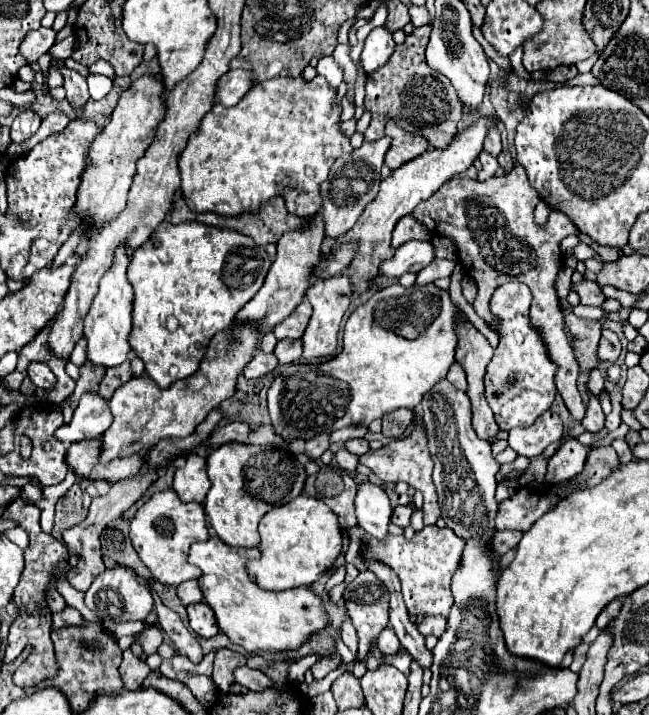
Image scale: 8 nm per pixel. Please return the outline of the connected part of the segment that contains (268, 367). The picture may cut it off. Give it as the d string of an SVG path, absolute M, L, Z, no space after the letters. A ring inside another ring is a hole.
M256 350L254 358L244 368L244 376L246 378L262 378L264 374L270 374L276 368L276 364L278 364L278 360L274 358L274 354L264 354L262 350Z

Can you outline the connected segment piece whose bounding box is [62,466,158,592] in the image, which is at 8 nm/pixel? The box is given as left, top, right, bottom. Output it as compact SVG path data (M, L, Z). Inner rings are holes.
M146 466L140 474L136 474L132 478L124 478L124 480L118 480L118 482L112 482L112 486L110 486L110 490L108 490L106 496L96 496L92 500L88 516L78 526L72 526L72 528L68 528L64 532L64 536L62 536L64 544L68 546L68 550L72 550L72 552L76 552L80 556L80 562L74 568L70 568L68 574L66 574L68 582L76 590L86 592L86 588L90 586L90 582L98 574L102 574L102 570L106 570L106 566L102 562L102 554L100 554L100 534L106 528L106 524L112 522L112 520L116 520L116 518L120 518L124 510L128 510L134 502L138 502L144 496L144 492L150 488L150 484L156 482L156 478L158 478L158 470L154 470L152 466Z

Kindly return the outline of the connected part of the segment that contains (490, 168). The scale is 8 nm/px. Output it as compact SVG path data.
M482 150L478 158L483 168L481 171L479 171L477 180L485 181L488 180L488 178L493 177L494 172L496 172L496 168L498 168L498 162L496 162L496 158L494 158L492 154L489 154L485 150Z

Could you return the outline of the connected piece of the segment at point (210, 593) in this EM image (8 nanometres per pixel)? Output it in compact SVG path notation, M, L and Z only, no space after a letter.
M212 536L208 542L196 542L190 548L190 562L196 564L202 570L202 578L198 580L204 592L204 602L198 602L194 606L188 606L188 620L190 620L190 628L202 636L202 638L212 638L218 634L218 626L220 630L230 638L230 642L240 644L246 652L288 652L288 650L298 650L302 644L306 644L312 636L312 632L316 634L318 630L324 630L330 624L330 616L324 608L322 596L314 594L310 586L302 586L302 588L290 588L290 590L280 590L280 592L272 592L272 590L262 590L256 582L252 582L248 578L246 572L246 562L250 558L260 558L260 550L258 548L250 548L250 550L234 550L232 546L226 546L218 536Z

